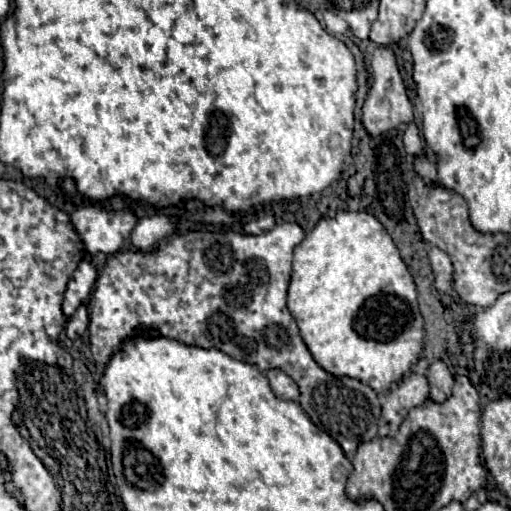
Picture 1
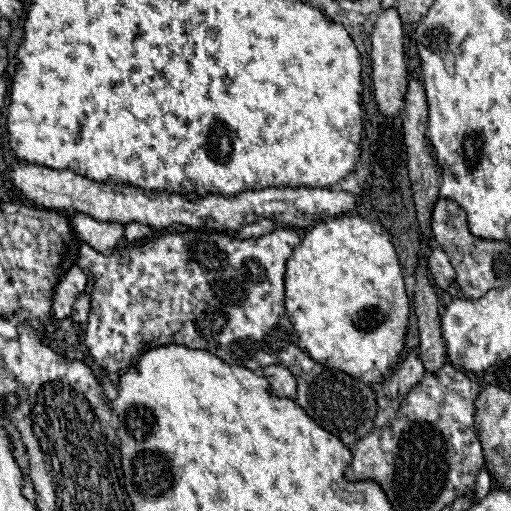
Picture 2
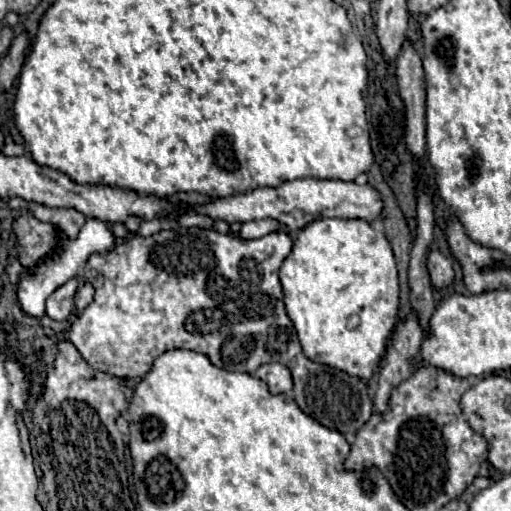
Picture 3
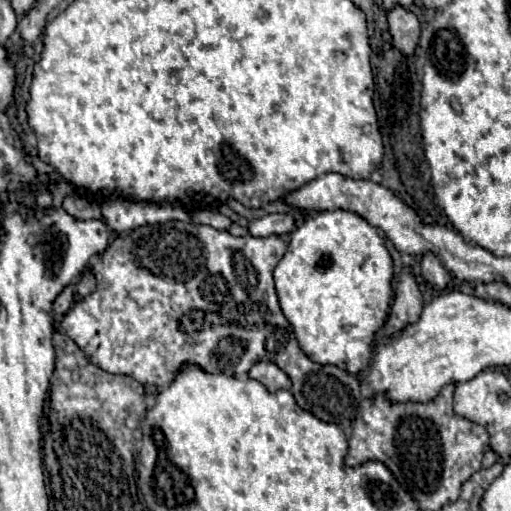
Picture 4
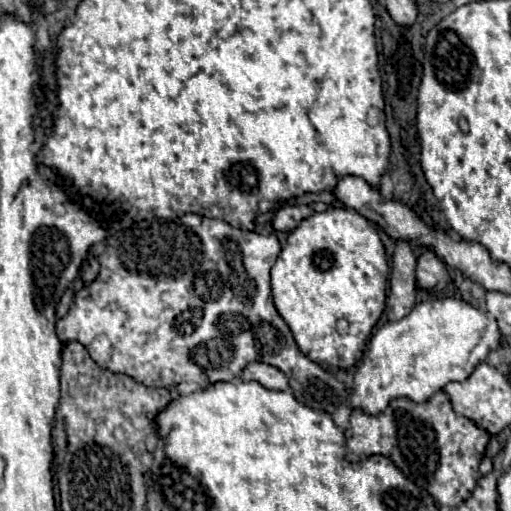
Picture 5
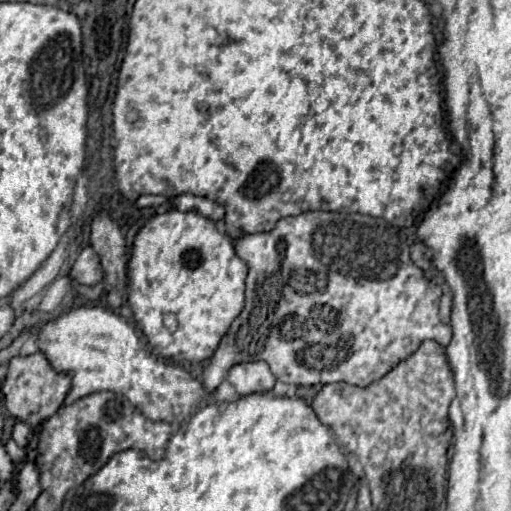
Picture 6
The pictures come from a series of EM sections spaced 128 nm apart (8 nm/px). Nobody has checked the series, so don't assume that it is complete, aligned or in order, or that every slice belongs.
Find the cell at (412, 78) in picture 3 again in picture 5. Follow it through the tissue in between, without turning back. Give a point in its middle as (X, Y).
(400, 3)

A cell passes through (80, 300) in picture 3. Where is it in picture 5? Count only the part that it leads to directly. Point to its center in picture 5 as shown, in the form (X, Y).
(90, 272)

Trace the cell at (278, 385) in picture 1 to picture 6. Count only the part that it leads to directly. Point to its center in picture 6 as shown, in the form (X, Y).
(254, 377)

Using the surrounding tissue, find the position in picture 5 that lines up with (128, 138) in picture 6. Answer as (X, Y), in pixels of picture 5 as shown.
(382, 138)

